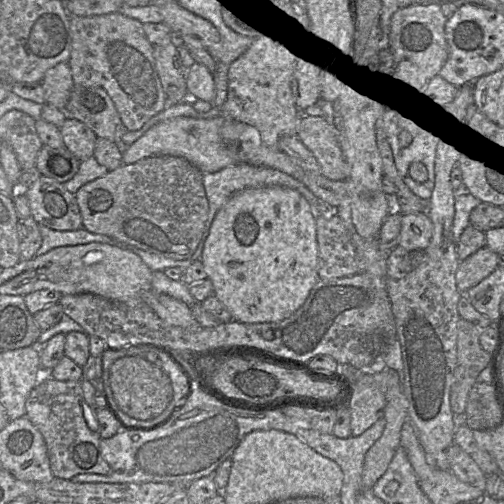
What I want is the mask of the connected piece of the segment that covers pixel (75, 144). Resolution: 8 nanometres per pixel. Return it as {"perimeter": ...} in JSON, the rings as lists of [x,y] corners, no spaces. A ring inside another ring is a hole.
{"perimeter":[[[67,116],[60,127],[65,147],[81,162],[94,154],[97,136],[84,123]]]}

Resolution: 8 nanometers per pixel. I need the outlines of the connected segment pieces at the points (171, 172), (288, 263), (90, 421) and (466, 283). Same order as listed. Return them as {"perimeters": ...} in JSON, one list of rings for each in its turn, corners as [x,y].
{"perimeters":[[[[151,156],[134,164],[123,164],[103,177],[83,185],[75,193],[75,198],[83,229],[178,261],[190,259],[195,253],[209,215],[203,173],[186,159],[177,156]]],[[[266,186],[261,188],[248,188],[235,193],[217,212],[217,215],[210,227],[209,235],[205,241],[201,255],[201,263],[209,279],[213,284],[213,295],[219,299],[232,316],[232,321],[252,323],[279,322],[291,316],[299,309],[308,298],[311,289],[320,280],[318,275],[318,243],[316,228],[317,212],[313,203],[308,201],[297,190],[282,186]]],[[[42,375],[27,397],[25,417],[45,441],[54,477],[71,480],[78,474],[107,475],[110,472],[110,466],[101,455],[94,408],[84,400],[80,381],[58,381]]],[[[483,247],[461,261],[456,272],[456,285],[461,293],[478,285],[498,267],[498,254]]]]}

